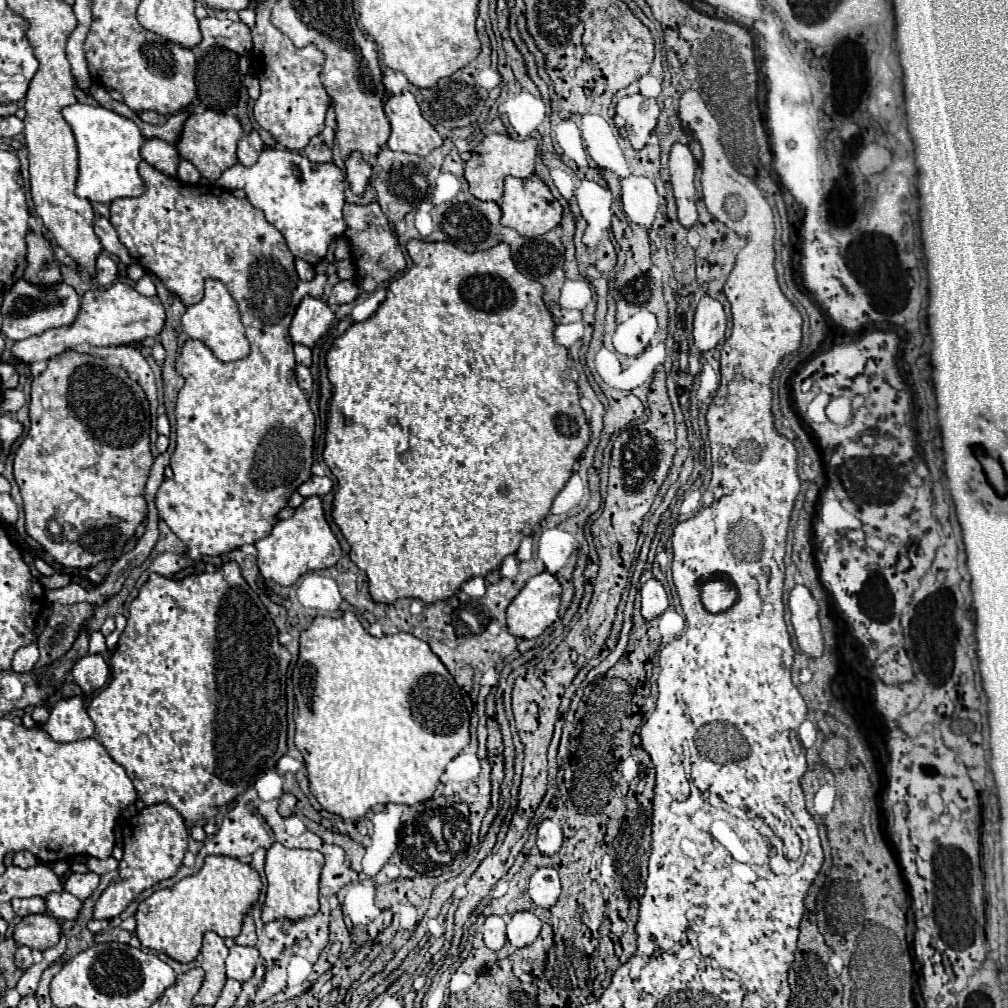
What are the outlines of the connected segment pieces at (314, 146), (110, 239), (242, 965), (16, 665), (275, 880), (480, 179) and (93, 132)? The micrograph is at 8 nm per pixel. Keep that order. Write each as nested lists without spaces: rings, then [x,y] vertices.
[[[316,135],[316,137],[310,139],[310,143],[306,145],[304,153],[306,153],[306,157],[308,157],[310,161],[314,161],[314,163],[328,163],[328,161],[332,161],[332,151],[330,151],[330,147],[322,141],[320,135]]]
[[[98,217],[98,219],[94,221],[94,233],[98,235],[98,239],[100,239],[100,243],[102,243],[102,249],[104,249],[106,253],[118,255],[118,257],[120,257],[120,261],[122,261],[124,265],[134,263],[134,261],[132,261],[132,257],[130,257],[130,253],[126,251],[126,247],[118,241],[116,229],[112,227],[112,223],[110,223],[108,219]]]
[[[234,945],[230,949],[230,955],[226,959],[226,975],[230,979],[236,979],[240,983],[248,981],[254,973],[254,967],[258,963],[258,949],[256,947],[240,947]]]
[[[34,643],[20,647],[12,659],[12,671],[14,673],[28,673],[36,661],[38,661],[38,647]]]
[[[272,843],[266,851],[266,901],[262,909],[262,921],[274,919],[300,919],[306,915],[314,915],[318,911],[318,879],[324,865],[324,857],[320,851],[312,849],[288,849],[280,843]]]
[[[486,135],[474,149],[472,157],[464,163],[464,179],[468,183],[470,193],[480,201],[498,201],[502,197],[502,185],[508,175],[514,177],[530,177],[534,173],[536,159],[536,139],[514,141],[508,135]]]
[[[84,103],[64,107],[62,115],[72,127],[78,143],[78,197],[98,203],[110,203],[120,197],[140,197],[146,191],[138,175],[138,163],[142,161],[140,147],[144,143],[144,135],[134,125],[134,121],[116,115],[104,107],[92,107]]]

